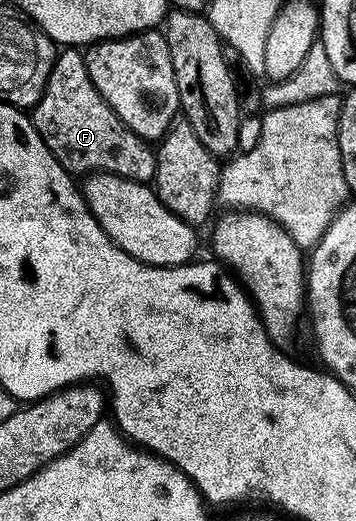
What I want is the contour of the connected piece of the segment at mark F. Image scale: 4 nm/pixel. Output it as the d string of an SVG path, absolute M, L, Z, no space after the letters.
M64 48L57 53L46 88L31 107L30 117L38 136L42 136L42 144L50 148L54 160L73 176L99 172L117 174L145 184L156 177L155 149L126 128L126 124L118 120L114 108L102 100L98 88L94 88L90 80L90 72L86 72L84 56L79 49Z

